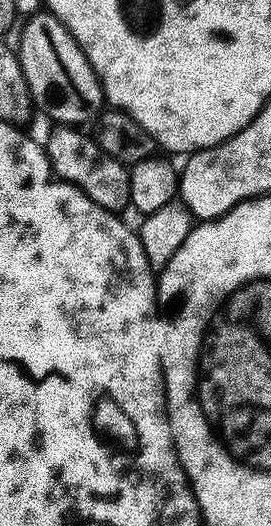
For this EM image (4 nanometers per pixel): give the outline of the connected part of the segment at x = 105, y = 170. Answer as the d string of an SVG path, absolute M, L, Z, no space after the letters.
M55 124L53 128L46 141L44 140L44 148L55 178L75 185L100 207L111 211L122 211L122 208L127 208L130 205L129 168L104 152L93 136L85 137L81 133L81 128L60 124Z

